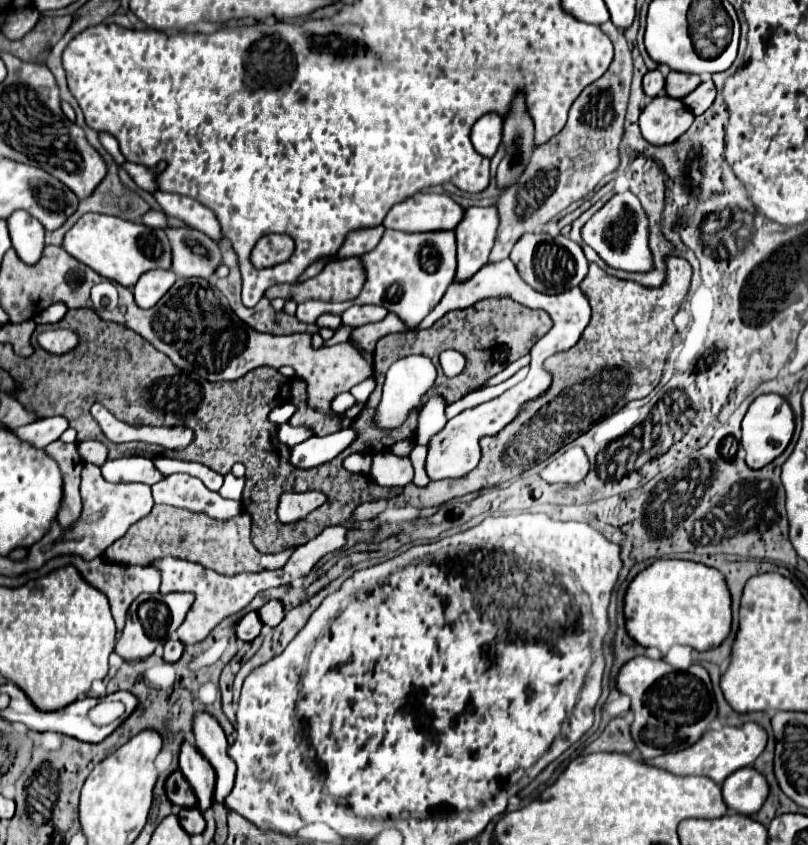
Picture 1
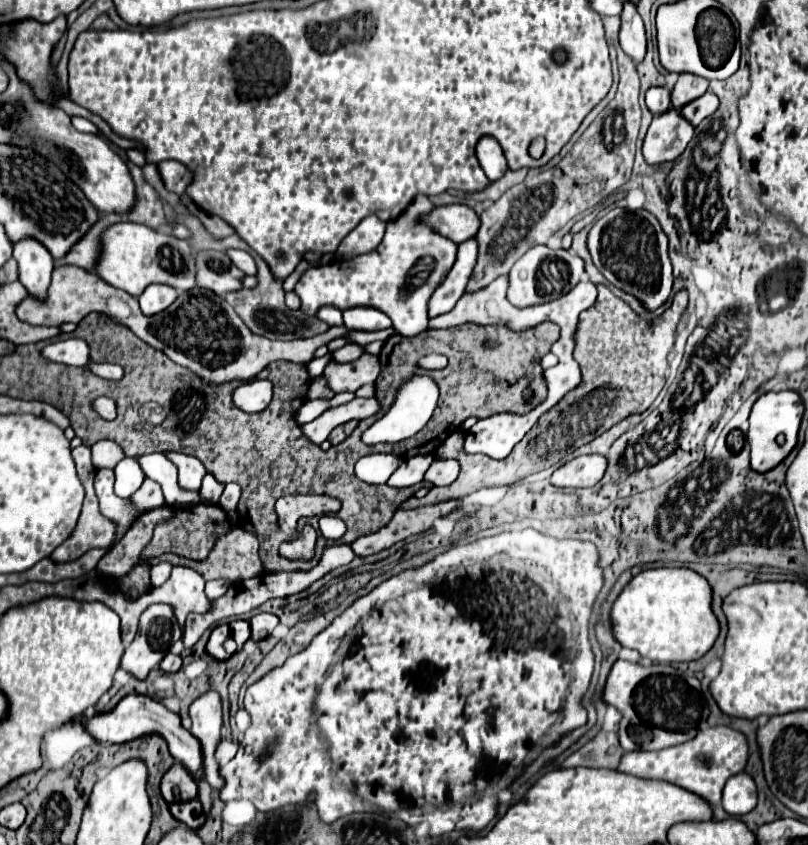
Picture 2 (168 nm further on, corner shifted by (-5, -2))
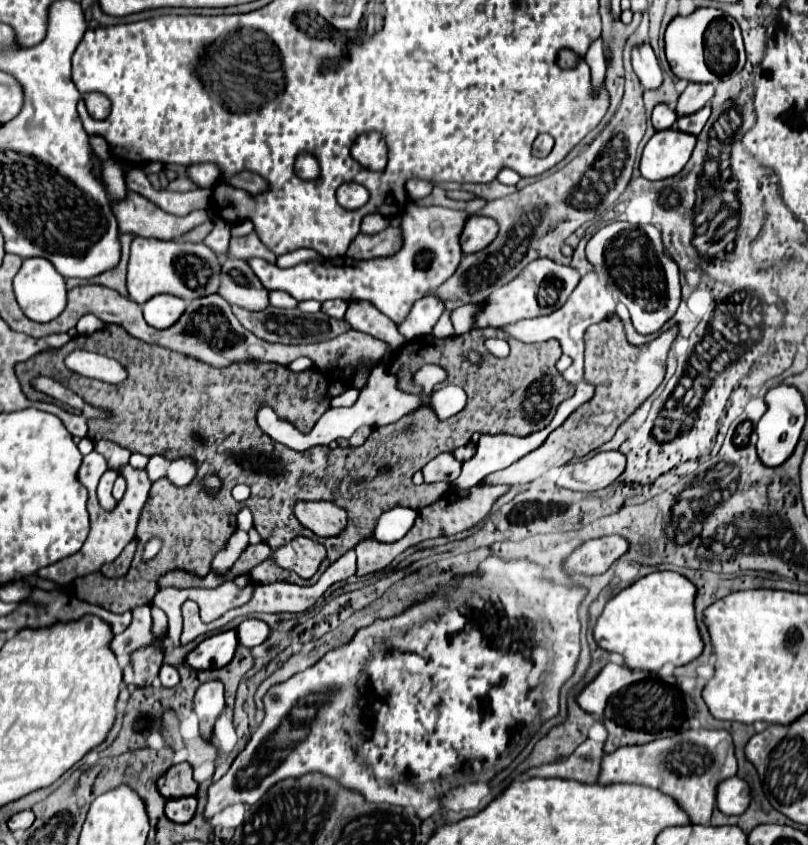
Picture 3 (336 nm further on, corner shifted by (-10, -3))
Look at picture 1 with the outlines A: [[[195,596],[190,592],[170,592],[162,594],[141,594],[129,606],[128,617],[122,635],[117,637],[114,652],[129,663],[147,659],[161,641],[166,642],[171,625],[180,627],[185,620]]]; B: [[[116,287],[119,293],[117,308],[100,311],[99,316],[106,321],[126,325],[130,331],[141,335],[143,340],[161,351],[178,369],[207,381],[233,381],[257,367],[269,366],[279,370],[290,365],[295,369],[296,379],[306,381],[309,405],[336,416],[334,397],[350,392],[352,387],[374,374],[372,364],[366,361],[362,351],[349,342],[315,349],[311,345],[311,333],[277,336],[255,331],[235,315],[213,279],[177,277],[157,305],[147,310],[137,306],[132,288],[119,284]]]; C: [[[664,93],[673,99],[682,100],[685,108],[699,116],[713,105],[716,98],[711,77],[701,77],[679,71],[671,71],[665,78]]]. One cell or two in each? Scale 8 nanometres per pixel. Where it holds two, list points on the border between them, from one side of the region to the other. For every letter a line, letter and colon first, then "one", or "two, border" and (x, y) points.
A: one
B: one
C: two, border (703, 78), (692, 91), (681, 99)

